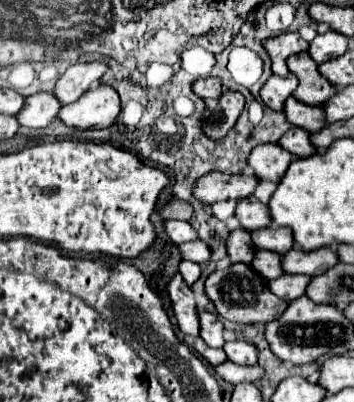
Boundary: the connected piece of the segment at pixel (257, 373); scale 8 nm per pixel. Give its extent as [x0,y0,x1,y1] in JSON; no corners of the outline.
[216,361,264,385]

